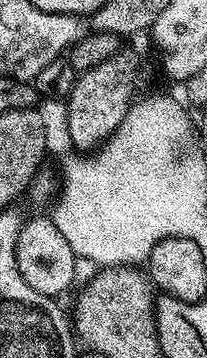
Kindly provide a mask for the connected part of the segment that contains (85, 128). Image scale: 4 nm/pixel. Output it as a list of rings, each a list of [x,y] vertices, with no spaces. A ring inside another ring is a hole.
[[[120,48],[104,62],[83,71],[77,77],[74,88],[66,99],[68,138],[74,145],[88,150],[99,147],[112,137],[132,107],[132,93],[136,90],[136,73],[139,70],[139,56],[132,50]]]

